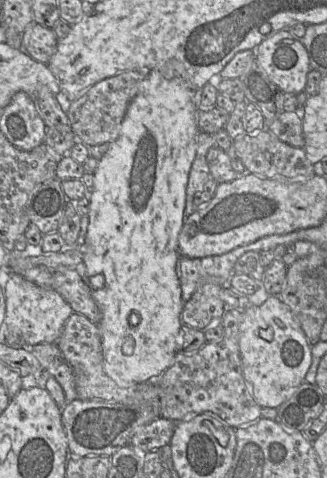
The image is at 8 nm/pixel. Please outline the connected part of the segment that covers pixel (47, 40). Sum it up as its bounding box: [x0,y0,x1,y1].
[21,22,58,64]

